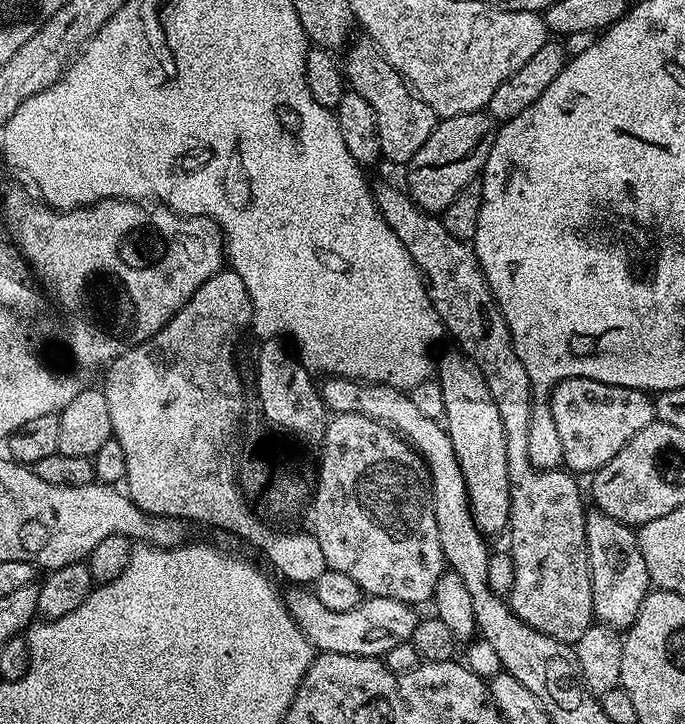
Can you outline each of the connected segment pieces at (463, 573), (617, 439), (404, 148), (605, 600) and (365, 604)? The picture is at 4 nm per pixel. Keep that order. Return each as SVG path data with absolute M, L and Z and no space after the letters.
M333 376L323 382L325 384L319 385L320 397L324 399L325 409L329 413L362 414L366 418L374 418L374 422L387 426L391 432L411 444L412 449L420 455L428 468L434 522L438 522L438 542L442 546L445 565L463 581L485 581L488 576L489 541L480 533L472 517L466 482L462 478L454 446L448 437L448 429L439 420L425 418L414 407L411 395L407 391L392 388L389 384L370 384L348 380L345 376Z
M590 378L563 380L552 389L551 400L552 420L564 443L563 467L573 474L596 473L630 442L630 438L634 438L634 434L638 434L638 430L650 426L656 419L653 397L643 388L614 386Z
M360 38L347 45L342 56L342 71L347 87L362 94L370 106L374 106L374 118L378 118L378 142L380 155L392 164L407 166L414 154L422 150L422 142L430 138L438 117L429 104L409 88L408 83L390 66L380 49L367 38Z
M592 510L586 515L586 546L595 619L609 628L627 630L650 591L646 558L642 558L636 532L629 525L618 522L618 518Z
M292 586L288 589L290 589L289 592L285 591L282 596L284 605L288 607L290 618L294 618L298 630L302 630L302 634L306 634L306 638L317 653L333 652L334 654L354 654L355 656L382 658L387 652L394 650L394 646L409 643L414 634L414 626L418 619L417 609L413 605L403 604L394 598L368 596L361 599L360 604L354 606L354 610L339 612L338 610L330 610L327 606L322 606L322 602L318 602L315 591L309 590L307 587Z

